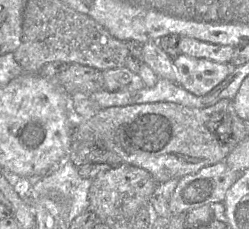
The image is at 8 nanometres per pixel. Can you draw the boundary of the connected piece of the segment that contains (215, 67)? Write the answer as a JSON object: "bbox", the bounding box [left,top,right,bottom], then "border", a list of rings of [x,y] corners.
{"bbox":[173,53,231,96],"border":[[[180,53],[173,58],[176,83],[196,96],[203,96],[231,73],[230,63],[194,58]]]}

